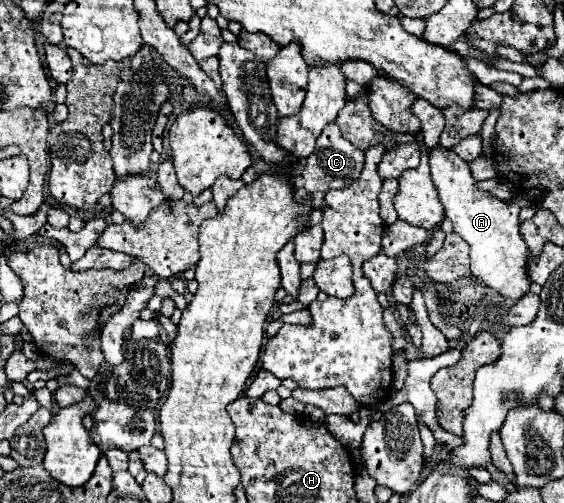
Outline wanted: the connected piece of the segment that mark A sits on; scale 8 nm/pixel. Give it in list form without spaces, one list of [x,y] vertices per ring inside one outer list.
[[[436,145],[430,151],[430,169],[432,183],[440,195],[440,201],[444,203],[446,217],[454,225],[454,233],[458,233],[470,245],[472,275],[508,299],[526,295],[530,287],[530,279],[526,275],[528,247],[520,235],[518,211],[528,205],[538,205],[538,195],[542,193],[530,191],[530,195],[518,195],[514,203],[502,201],[492,193],[478,189],[478,181],[470,173],[470,163],[458,159],[452,149],[442,149],[442,145]]]

